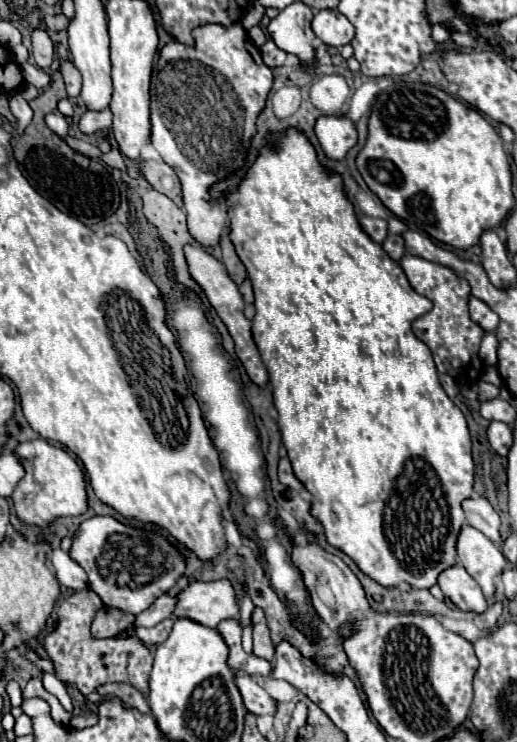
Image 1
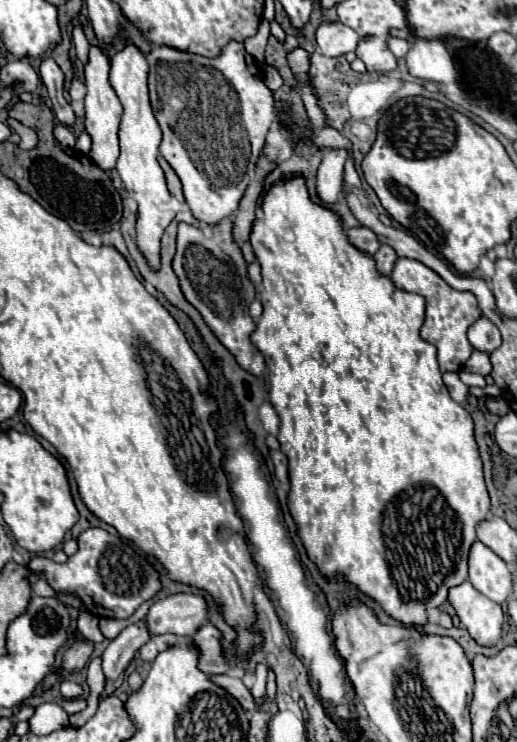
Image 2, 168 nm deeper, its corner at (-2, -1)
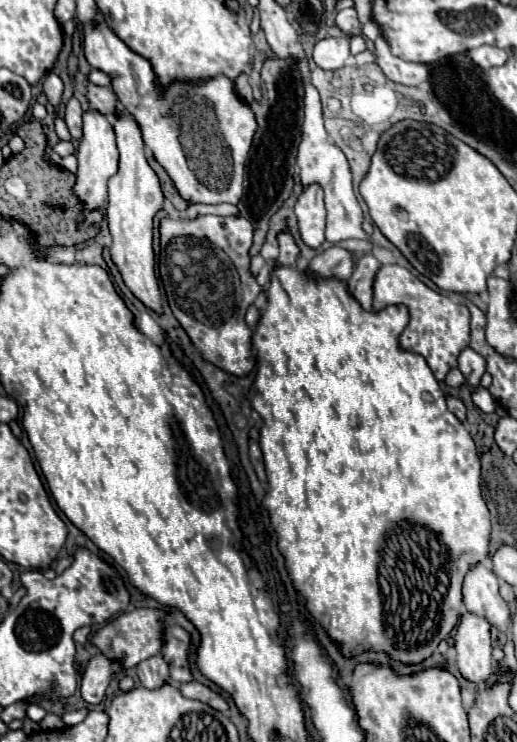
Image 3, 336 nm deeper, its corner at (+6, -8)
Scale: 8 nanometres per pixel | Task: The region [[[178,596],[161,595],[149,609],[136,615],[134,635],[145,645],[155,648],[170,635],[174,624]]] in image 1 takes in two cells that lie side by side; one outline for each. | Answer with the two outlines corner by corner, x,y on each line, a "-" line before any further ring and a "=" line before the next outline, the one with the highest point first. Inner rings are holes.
161,595
161,597
152,603
149,609
136,615
135,626
151,627
157,625
163,619
170,618
174,620
176,618
175,608
177,600
178,596
=
167,618
163,619
163,621
160,621
155,626
136,627
133,629
133,633
136,637
139,637
145,645
155,648
158,644
163,643
163,641
167,639
168,635
170,635
173,624
174,620

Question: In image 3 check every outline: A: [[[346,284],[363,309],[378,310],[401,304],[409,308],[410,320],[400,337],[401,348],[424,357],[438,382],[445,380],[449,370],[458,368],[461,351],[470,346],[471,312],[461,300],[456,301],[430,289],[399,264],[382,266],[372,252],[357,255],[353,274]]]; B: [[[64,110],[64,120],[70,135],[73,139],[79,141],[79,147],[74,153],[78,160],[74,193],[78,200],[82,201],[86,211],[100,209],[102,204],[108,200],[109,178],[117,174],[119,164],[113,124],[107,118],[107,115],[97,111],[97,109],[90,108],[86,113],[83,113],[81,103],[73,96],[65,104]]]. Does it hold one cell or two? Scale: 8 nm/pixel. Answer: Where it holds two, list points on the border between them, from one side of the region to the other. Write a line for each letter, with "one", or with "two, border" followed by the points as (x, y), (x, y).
A: two, border (382, 266), (377, 270), (372, 282), (373, 307)
B: two, border (83, 113), (81, 116), (82, 134), (79, 141)

